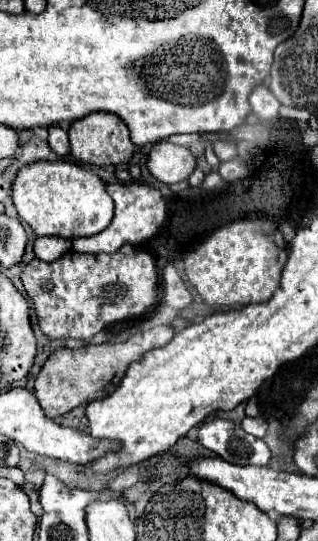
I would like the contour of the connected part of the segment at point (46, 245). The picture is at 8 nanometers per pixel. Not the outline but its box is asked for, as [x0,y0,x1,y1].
[33,238,71,262]

